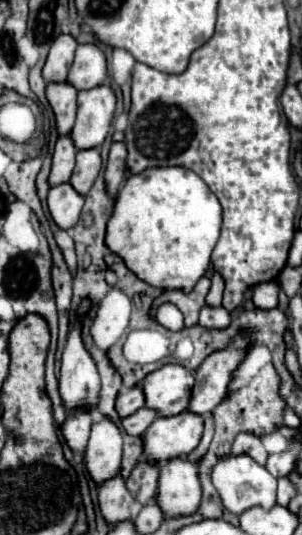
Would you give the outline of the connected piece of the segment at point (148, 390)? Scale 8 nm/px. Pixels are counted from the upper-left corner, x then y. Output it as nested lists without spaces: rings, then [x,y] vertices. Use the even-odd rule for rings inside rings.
[[[163,365],[149,373],[141,383],[145,407],[157,411],[161,417],[179,415],[189,405],[193,383],[193,373],[183,365]]]

